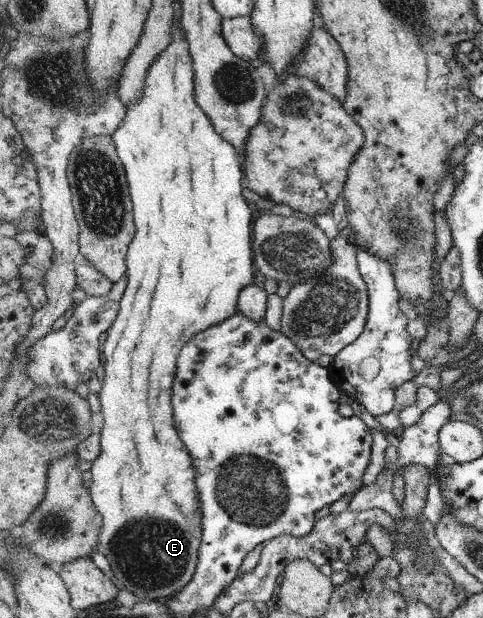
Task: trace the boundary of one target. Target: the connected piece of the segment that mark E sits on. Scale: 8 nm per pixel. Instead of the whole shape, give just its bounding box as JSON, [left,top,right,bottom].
[91,21,254,601]

